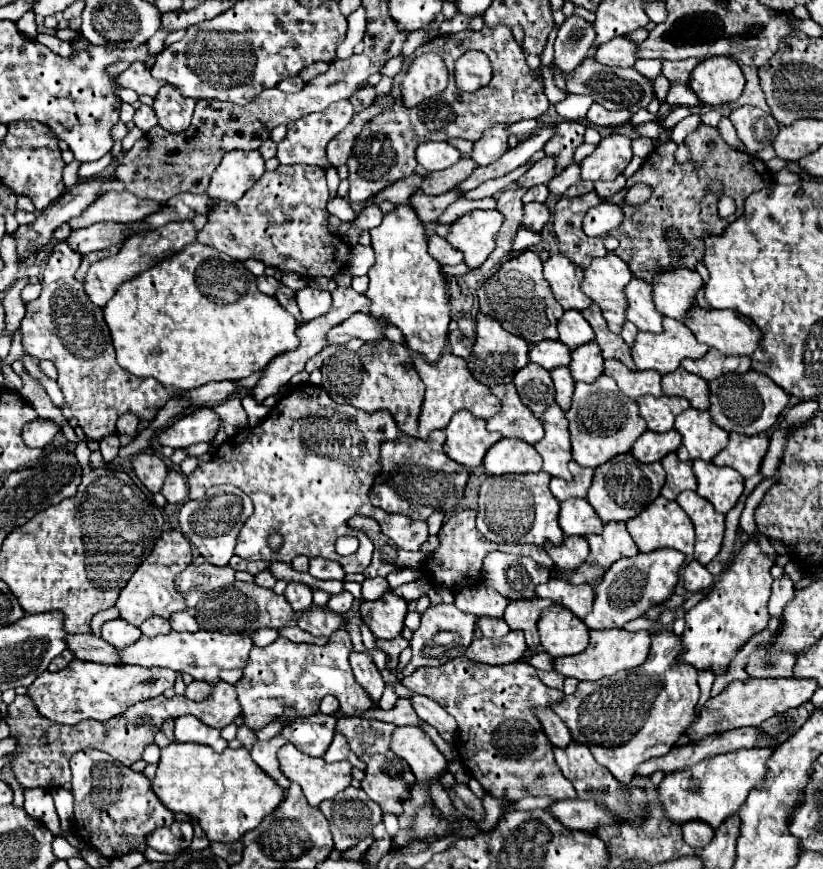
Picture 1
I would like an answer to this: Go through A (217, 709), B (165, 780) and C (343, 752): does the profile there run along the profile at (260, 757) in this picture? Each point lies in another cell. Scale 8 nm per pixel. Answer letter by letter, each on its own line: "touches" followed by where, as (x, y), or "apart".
A: apart
B: touches (265, 771)
C: apart

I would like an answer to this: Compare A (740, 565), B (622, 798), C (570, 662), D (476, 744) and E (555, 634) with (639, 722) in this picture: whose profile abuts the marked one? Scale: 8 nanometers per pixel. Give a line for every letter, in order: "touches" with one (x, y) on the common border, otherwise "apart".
A: touches (682, 652)
B: touches (600, 763)
C: touches (623, 670)
D: touches (558, 701)
E: apart

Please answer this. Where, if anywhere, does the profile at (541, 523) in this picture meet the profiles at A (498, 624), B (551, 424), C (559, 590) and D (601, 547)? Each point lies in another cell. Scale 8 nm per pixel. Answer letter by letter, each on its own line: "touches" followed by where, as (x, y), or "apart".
A: apart
B: touches (547, 472)
C: apart
D: apart

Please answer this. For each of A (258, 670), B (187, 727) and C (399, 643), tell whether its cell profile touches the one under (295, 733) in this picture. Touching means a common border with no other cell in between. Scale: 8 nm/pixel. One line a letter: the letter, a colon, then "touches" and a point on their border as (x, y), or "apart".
A: touches (300, 716)
B: apart
C: apart

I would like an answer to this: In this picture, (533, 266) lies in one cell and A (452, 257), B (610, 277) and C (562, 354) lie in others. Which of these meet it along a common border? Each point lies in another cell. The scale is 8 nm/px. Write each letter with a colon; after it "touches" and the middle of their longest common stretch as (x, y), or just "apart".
A: apart
B: apart
C: touches (544, 339)

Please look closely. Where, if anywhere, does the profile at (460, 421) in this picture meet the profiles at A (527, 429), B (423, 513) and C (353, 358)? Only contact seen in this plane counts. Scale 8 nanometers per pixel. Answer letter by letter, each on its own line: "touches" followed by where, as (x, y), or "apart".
A: touches (492, 431)
B: touches (448, 455)
C: apart

